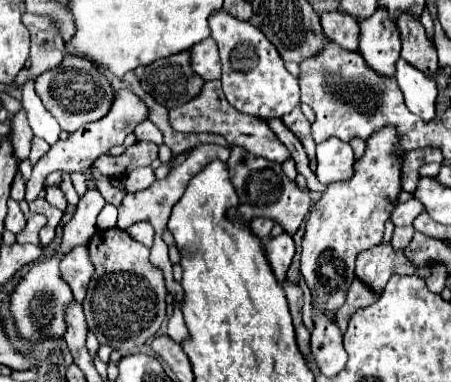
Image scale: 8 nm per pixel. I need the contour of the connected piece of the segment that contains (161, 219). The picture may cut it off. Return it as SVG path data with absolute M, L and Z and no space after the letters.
M199 144L199 146L195 146L195 148L191 150L189 158L187 158L181 166L177 166L175 170L171 170L171 174L169 174L165 180L155 180L147 190L141 190L141 192L137 192L137 194L125 194L125 198L123 198L123 202L121 202L121 206L119 206L119 220L117 220L117 226L119 226L119 228L125 230L125 228L129 228L131 224L141 222L141 220L149 222L149 224L155 228L155 242L153 242L153 248L151 248L151 262L163 270L163 274L165 274L165 284L167 284L169 292L175 292L175 294L177 294L177 306L175 306L175 312L173 312L173 316L171 316L171 320L169 320L169 330L167 330L167 334L169 334L177 344L181 344L181 340L187 338L187 328L185 328L185 324L183 324L183 316L181 316L181 310L179 310L179 300L181 300L183 292L181 292L181 286L173 282L173 274L171 274L171 272L173 272L173 264L171 264L169 254L167 254L167 244L163 242L165 224L167 224L167 220L169 220L169 214L171 214L173 204L175 204L175 202L181 198L181 194L185 192L185 186L187 186L189 178L191 178L193 174L197 174L197 172L199 172L207 162L211 162L213 158L219 158L219 160L227 162L229 152L231 152L231 150L229 150L227 146L219 146L219 144Z

